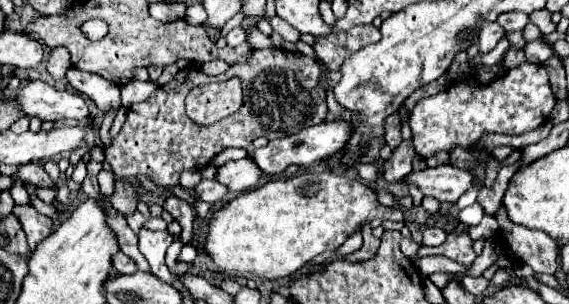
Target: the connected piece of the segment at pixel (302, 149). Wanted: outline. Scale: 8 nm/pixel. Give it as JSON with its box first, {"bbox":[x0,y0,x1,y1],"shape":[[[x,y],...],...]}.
{"bbox":[251,120,353,176],"shape":[[[325,120],[317,126],[303,128],[297,134],[291,134],[291,136],[285,136],[285,138],[279,138],[279,140],[269,140],[269,144],[255,150],[251,154],[251,158],[257,162],[257,166],[265,174],[273,176],[273,174],[281,174],[291,164],[311,166],[311,164],[315,164],[319,160],[325,160],[325,158],[329,158],[337,152],[343,152],[345,146],[351,140],[351,134],[353,134],[353,124],[351,122],[347,122],[347,120]]]}

